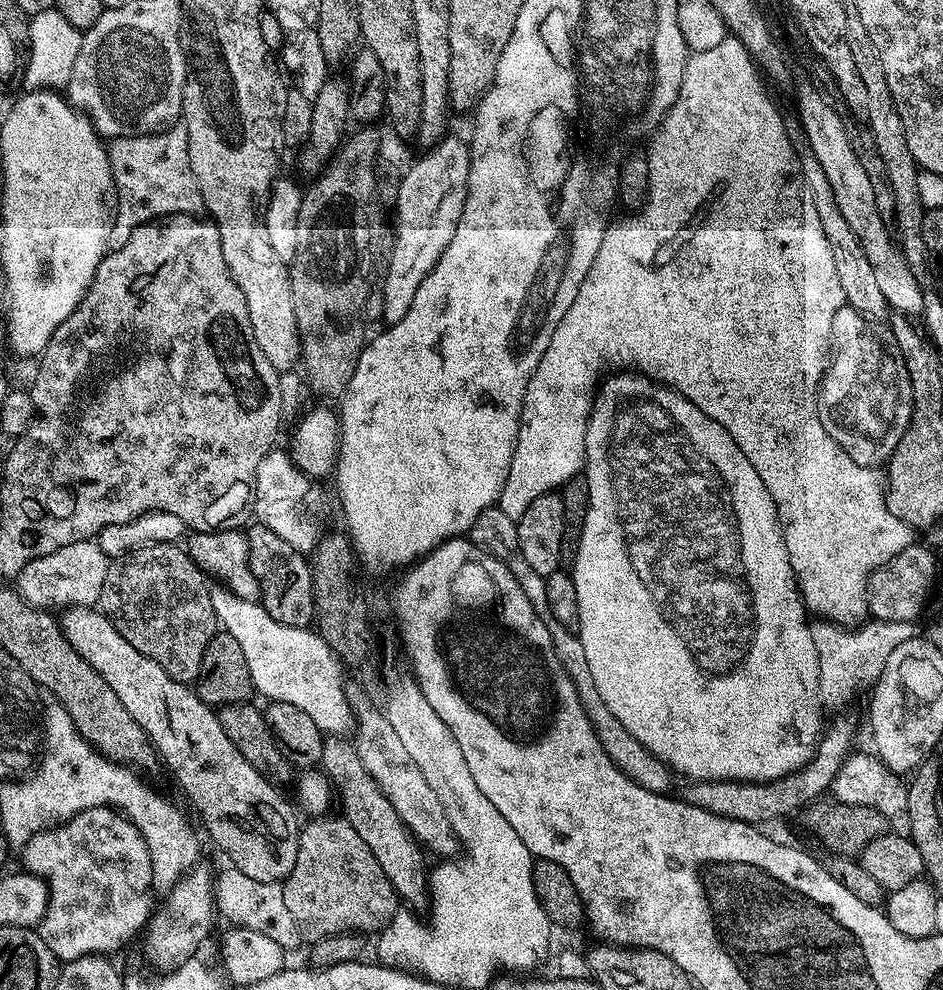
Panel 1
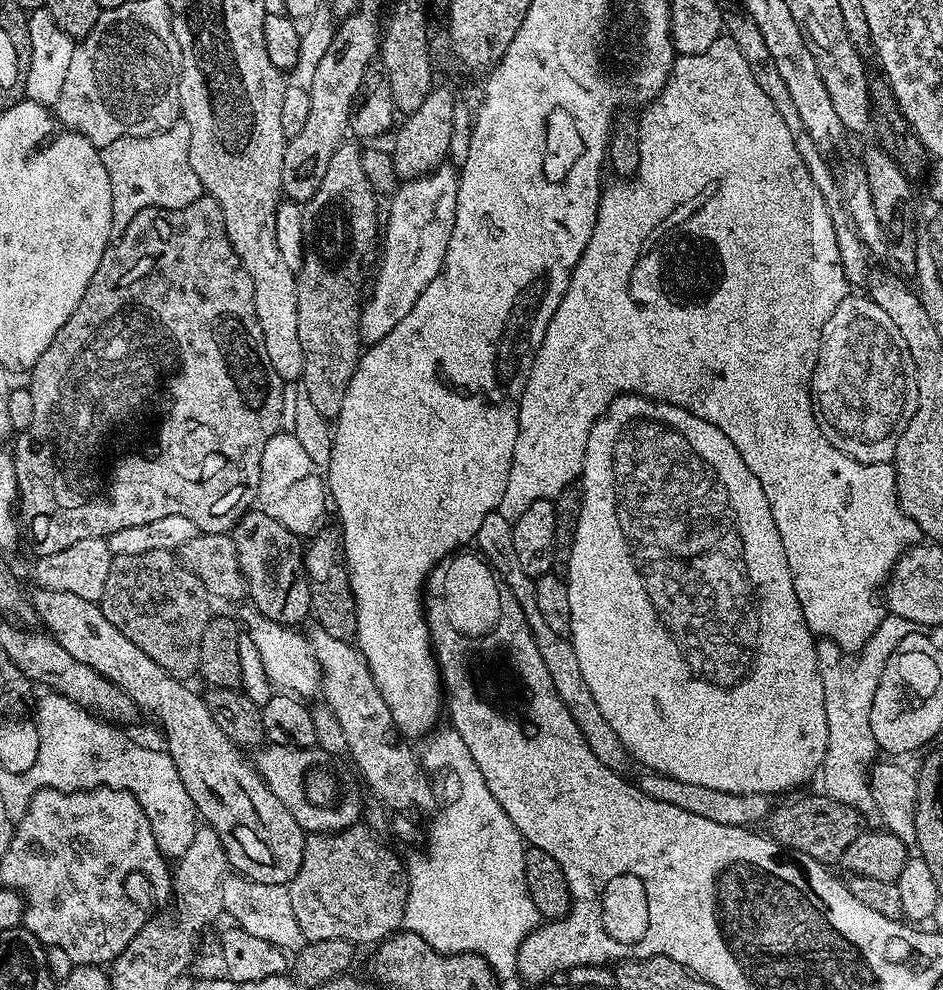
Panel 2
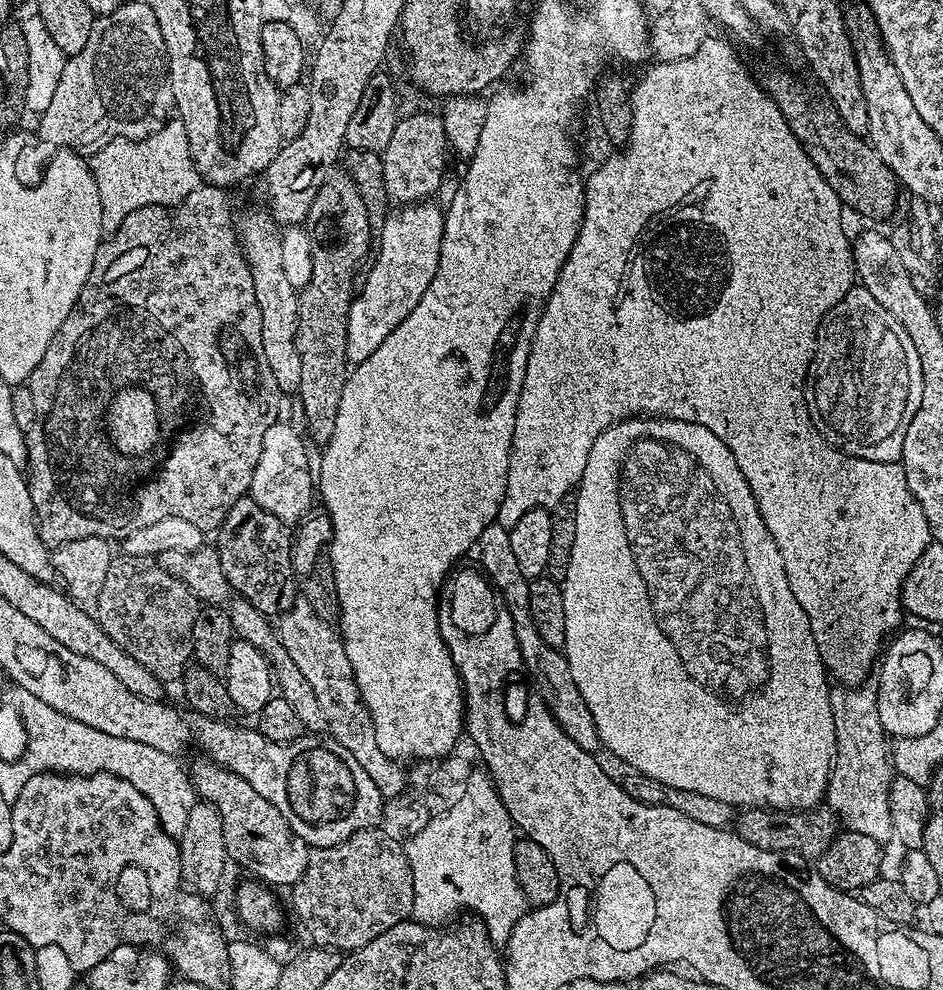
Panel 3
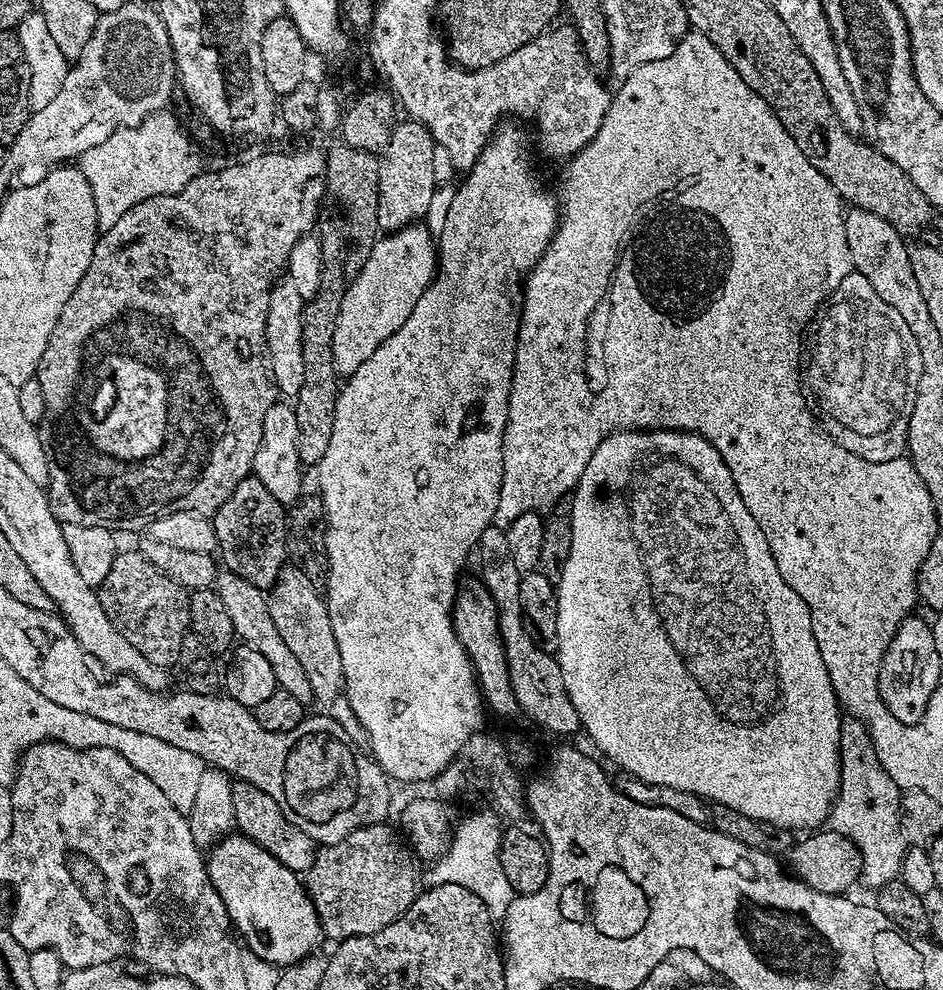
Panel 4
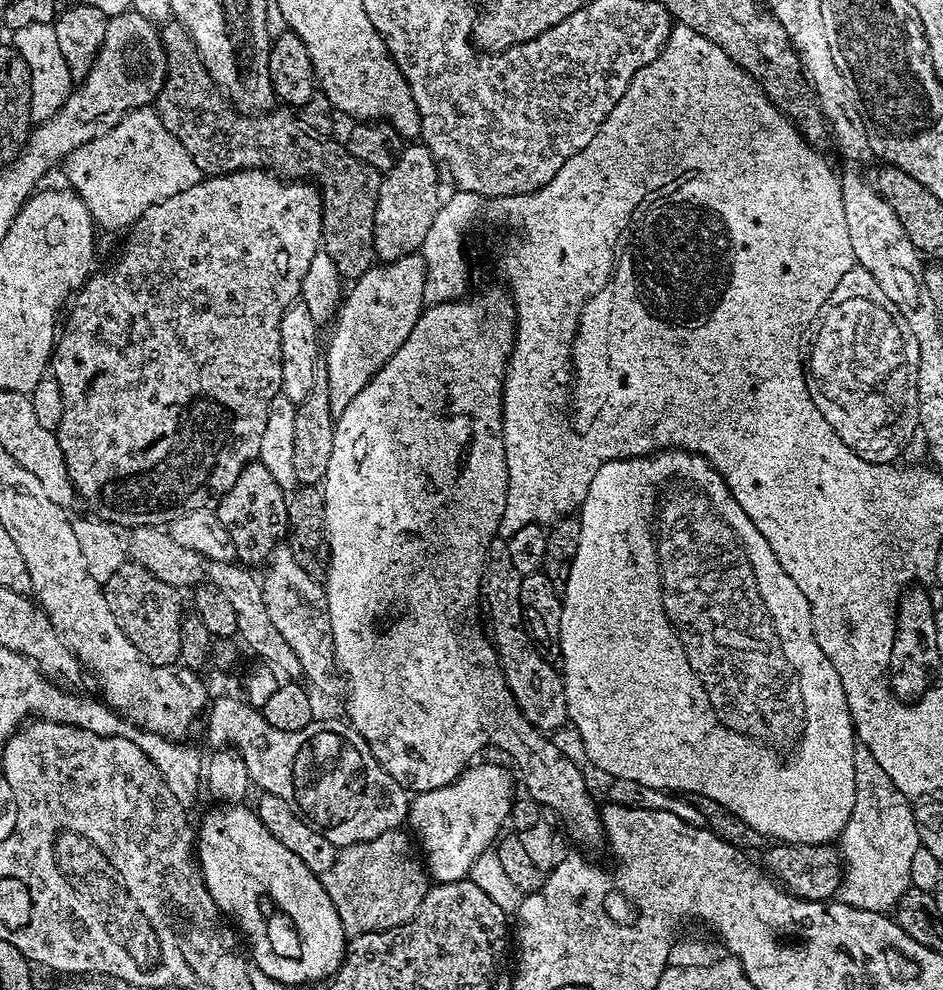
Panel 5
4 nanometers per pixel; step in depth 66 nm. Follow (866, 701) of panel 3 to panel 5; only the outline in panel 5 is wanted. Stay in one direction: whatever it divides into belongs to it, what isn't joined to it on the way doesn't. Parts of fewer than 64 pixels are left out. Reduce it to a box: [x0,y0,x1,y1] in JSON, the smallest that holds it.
[838,746,920,913]

